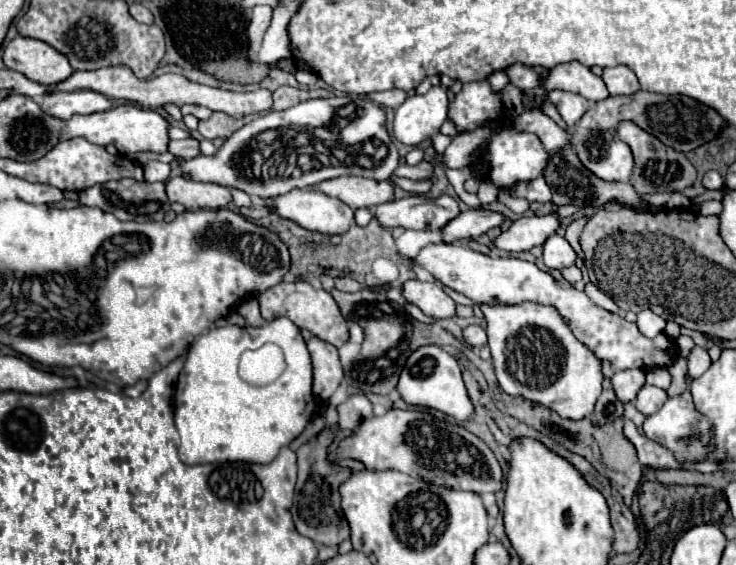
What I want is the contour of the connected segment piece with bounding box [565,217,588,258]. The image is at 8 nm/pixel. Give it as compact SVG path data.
M583 217L577 220L574 220L570 225L568 225L565 238L570 243L575 250L577 250L577 254L583 258L583 252L581 252L581 246L577 244L579 242L579 236L581 236L581 230L583 230L585 224L588 222L588 218Z

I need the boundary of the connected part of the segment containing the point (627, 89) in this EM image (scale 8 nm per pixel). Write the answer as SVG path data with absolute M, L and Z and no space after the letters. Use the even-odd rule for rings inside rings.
M613 66L603 70L603 80L611 92L611 96L621 96L621 94L633 94L639 90L639 80L635 72L627 66Z

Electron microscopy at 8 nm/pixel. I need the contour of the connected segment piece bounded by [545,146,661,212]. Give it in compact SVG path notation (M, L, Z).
M565 146L561 152L551 154L549 166L545 170L545 180L551 186L551 192L553 192L551 202L555 206L575 204L579 208L583 208L583 206L597 206L599 208L599 206L609 204L609 202L619 202L619 204L623 204L627 208L635 208L637 212L659 212L661 210L661 206L653 206L653 204L645 202L643 196L637 194L637 190L633 190L633 184L631 182L605 182L605 180L597 178L589 170L585 170L585 174L583 174L581 160L571 150L571 146Z

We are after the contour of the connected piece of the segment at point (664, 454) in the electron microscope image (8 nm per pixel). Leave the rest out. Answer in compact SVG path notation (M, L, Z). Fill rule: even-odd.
M625 422L625 436L635 444L637 454L639 454L639 462L645 468L655 468L655 470L685 468L683 462L677 462L677 458L673 458L671 450L665 450L665 446L645 438L645 434L639 434L633 422Z

